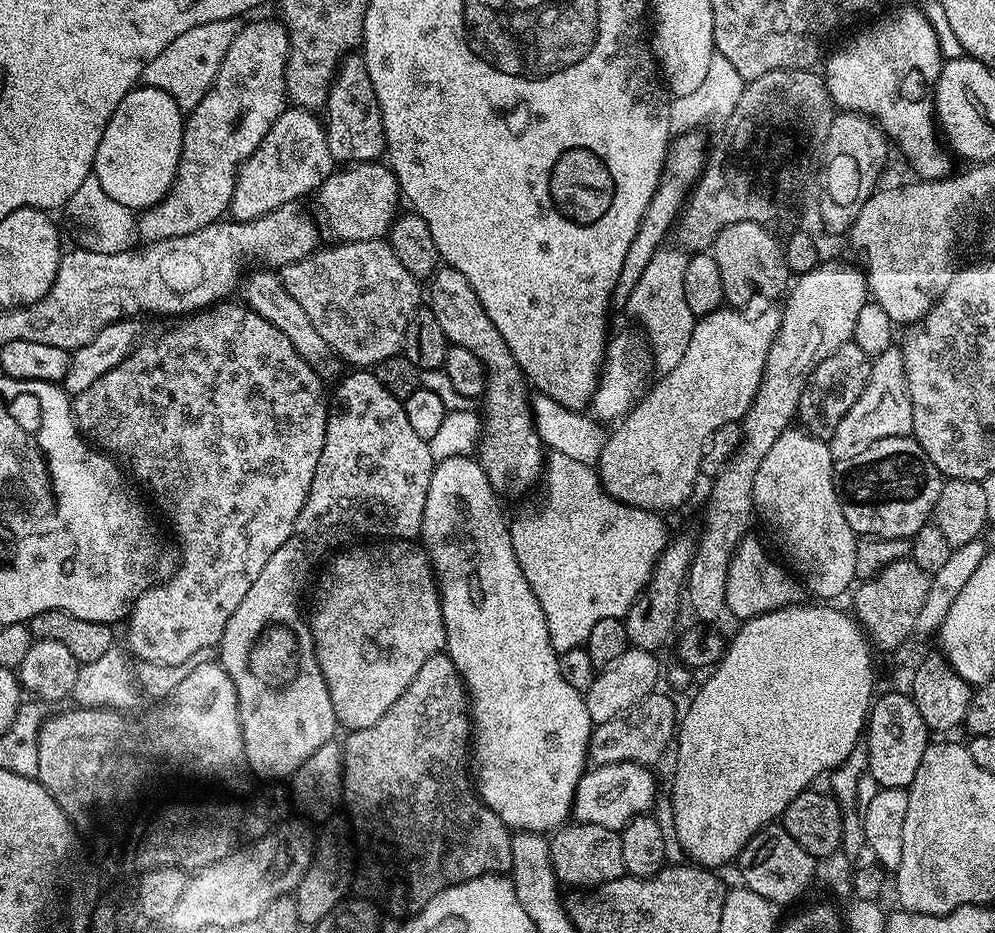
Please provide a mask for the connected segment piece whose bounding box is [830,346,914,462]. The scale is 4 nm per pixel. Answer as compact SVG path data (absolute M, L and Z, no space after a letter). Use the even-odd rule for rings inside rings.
M893 346L872 360L872 373L866 384L866 390L862 390L858 402L854 402L854 406L846 410L846 418L842 418L842 422L838 422L838 426L831 429L832 459L843 462L854 458L854 454L862 454L866 446L882 442L882 438L909 435L913 422L914 414L906 380L904 353L899 347Z

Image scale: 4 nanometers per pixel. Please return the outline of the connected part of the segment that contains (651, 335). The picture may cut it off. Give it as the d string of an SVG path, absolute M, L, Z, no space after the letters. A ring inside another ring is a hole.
M661 246L650 258L650 262L642 272L642 277L635 284L634 291L627 303L627 315L638 320L644 328L653 363L660 370L678 366L678 358L686 354L686 346L690 342L690 334L694 334L694 326L698 319L686 302L686 266L689 253L679 247Z

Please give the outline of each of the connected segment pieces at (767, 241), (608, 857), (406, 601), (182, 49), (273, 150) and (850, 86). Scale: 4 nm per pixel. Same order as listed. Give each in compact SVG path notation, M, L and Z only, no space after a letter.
M734 222L734 226L726 226L712 243L710 254L718 262L718 274L722 274L725 301L737 310L749 307L747 304L756 288L764 296L783 297L789 291L790 273L784 261L784 249L781 241L776 241L768 230L763 224Z
M568 822L551 833L550 841L553 868L561 885L573 884L580 888L576 890L595 890L600 885L614 882L625 875L620 832L597 824Z
M392 538L387 542L369 544L372 544L369 548L353 547L339 553L341 556L336 569L320 580L320 589L312 600L312 616L310 612L316 657L328 683L330 700L334 702L337 725L344 730L369 728L377 724L390 706L406 694L426 658L444 652L446 648L440 589L428 553L411 540Z
M239 19L219 20L194 26L194 30L186 30L186 34L178 34L178 38L174 38L174 42L170 42L170 46L146 66L143 83L149 88L166 90L166 94L176 99L181 112L193 112L219 74L222 58L226 50L230 50L230 42L234 42L241 27Z
M285 107L274 126L270 126L266 138L262 138L258 150L254 150L237 171L231 219L241 222L257 220L283 204L299 201L299 196L315 193L333 171L334 161L321 117L306 108Z
M896 8L885 16L880 16L869 28L864 28L853 40L848 40L822 68L824 85L830 94L833 105L846 112L858 112L862 116L871 116L884 131L893 145L900 147L908 164L922 180L943 180L953 171L949 149L938 135L936 109L933 101L920 100L920 88L935 85L942 55L940 40L936 37L936 28L916 8Z

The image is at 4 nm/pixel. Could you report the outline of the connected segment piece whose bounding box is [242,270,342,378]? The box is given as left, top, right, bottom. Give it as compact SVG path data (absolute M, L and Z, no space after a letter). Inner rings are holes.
M249 271L246 279L243 281L242 292L244 288L245 296L243 296L243 299L246 301L248 307L252 308L262 318L266 318L266 322L278 326L278 330L282 330L282 334L286 334L286 338L290 338L294 350L298 350L301 358L321 378L336 375L336 377L339 377L341 375L340 368L342 369L342 361L332 351L331 346L326 342L326 338L322 338L322 334L318 334L318 330L314 330L314 322L310 322L306 310L302 310L302 306L298 306L297 300L290 295L290 290L286 290L286 286L280 281L279 275L275 271L260 271L264 272L250 273L251 271Z

